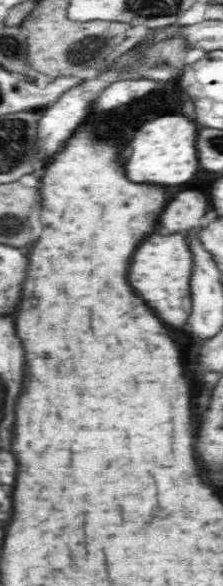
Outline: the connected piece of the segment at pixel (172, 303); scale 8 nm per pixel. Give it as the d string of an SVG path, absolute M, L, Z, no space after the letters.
M168 233L168 236L152 234L146 236L136 252L132 254L128 268L128 284L154 312L156 316L172 326L184 326L191 313L189 278L192 268L192 257L188 252L185 236L180 233Z

